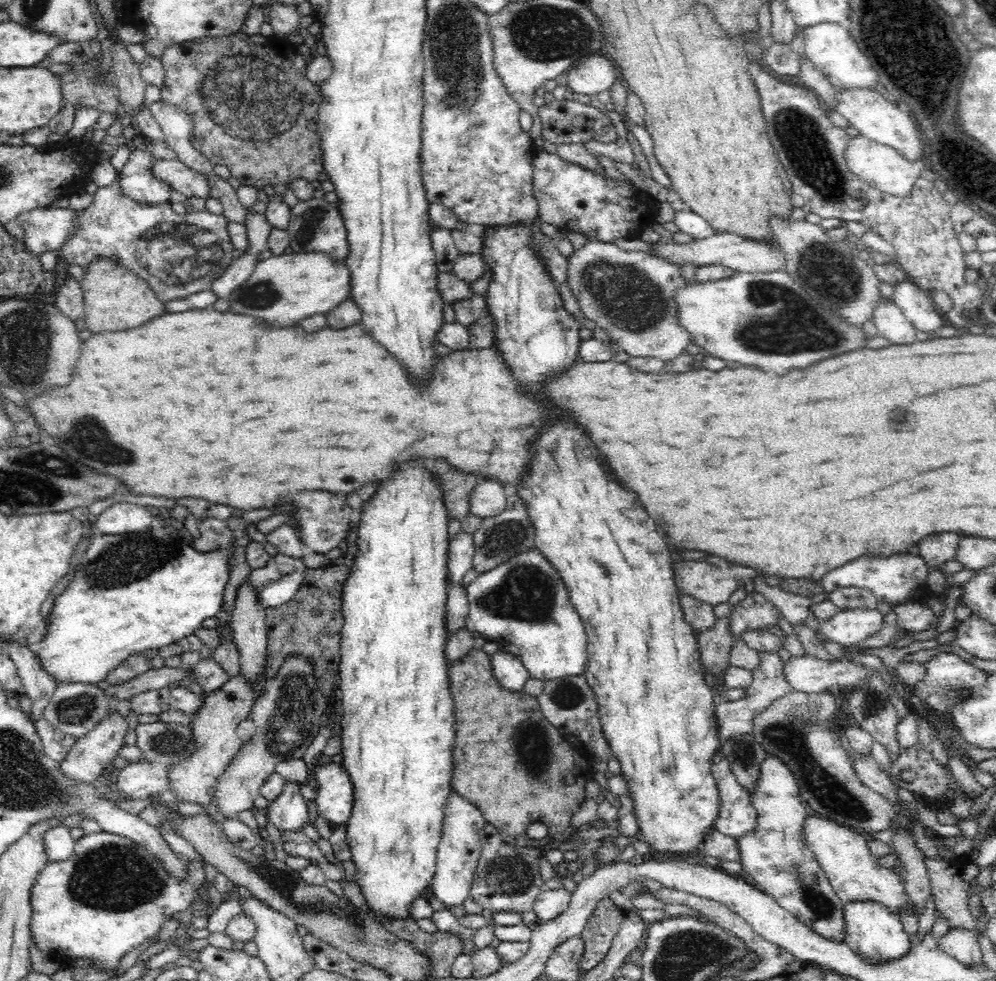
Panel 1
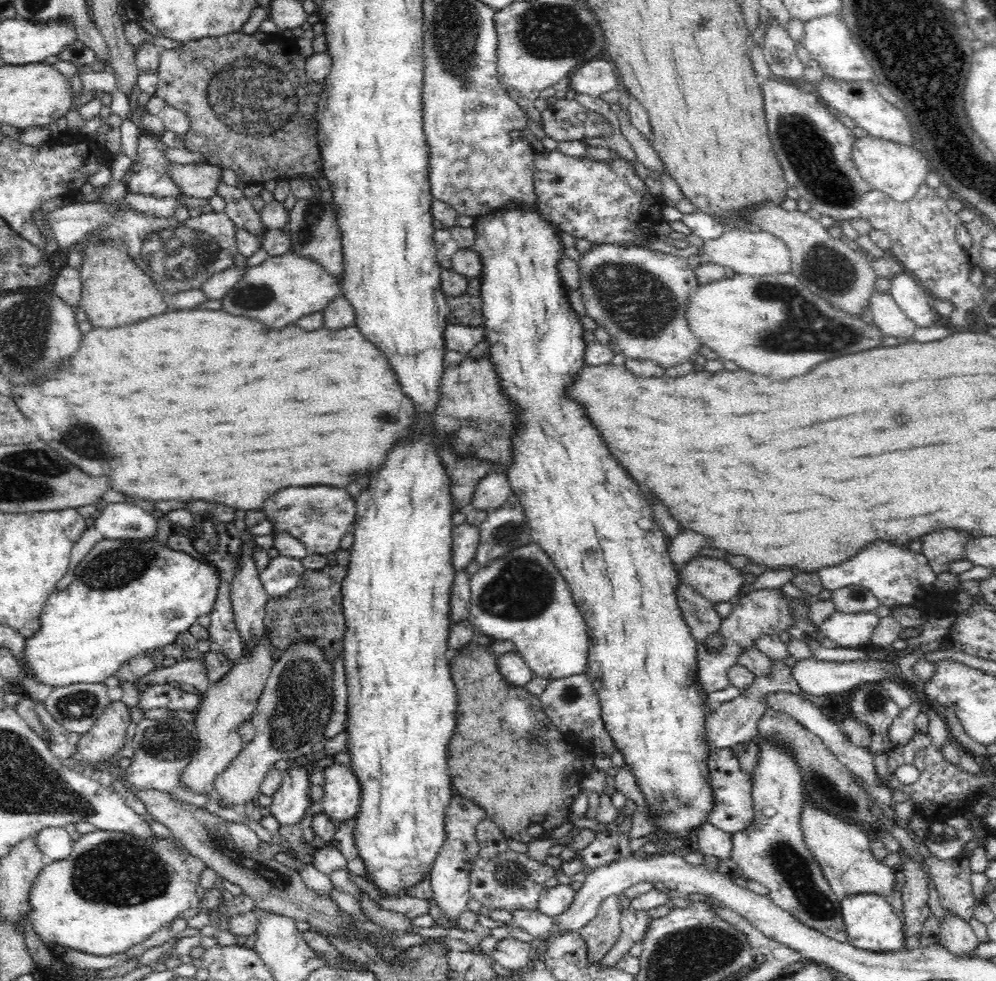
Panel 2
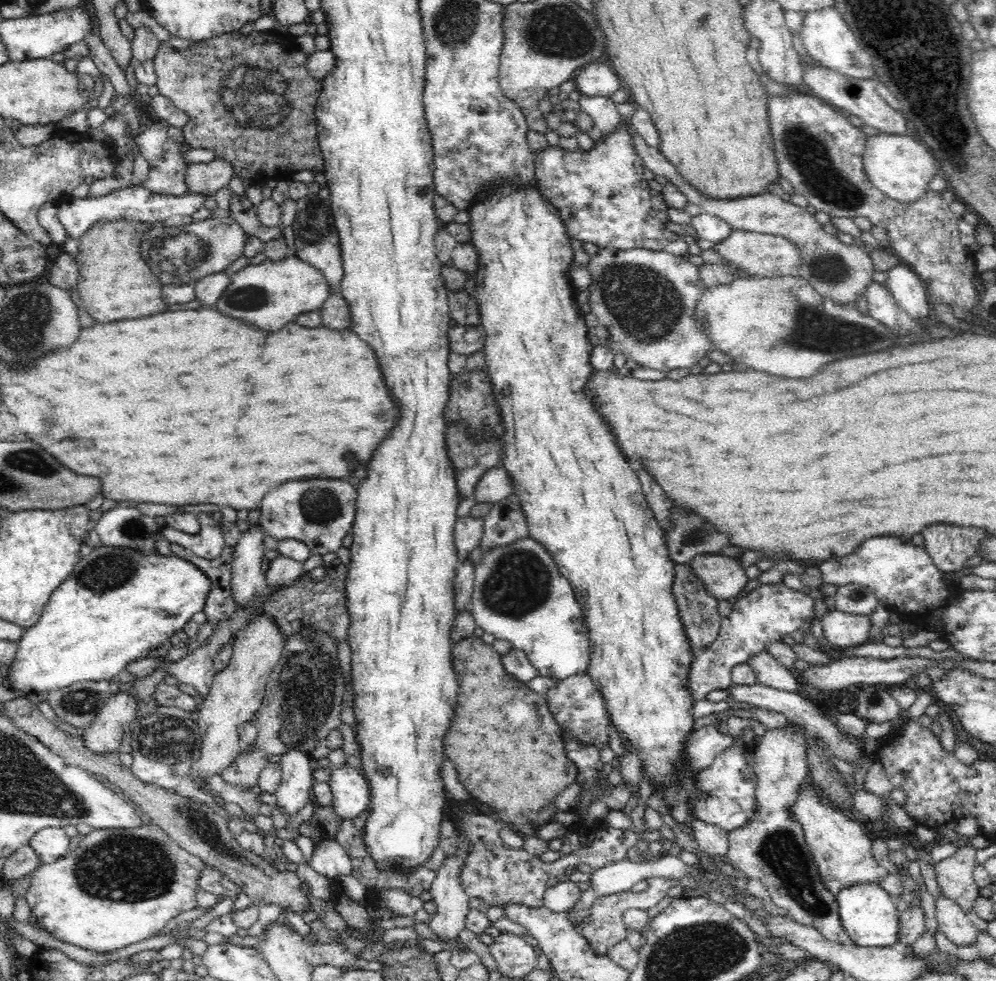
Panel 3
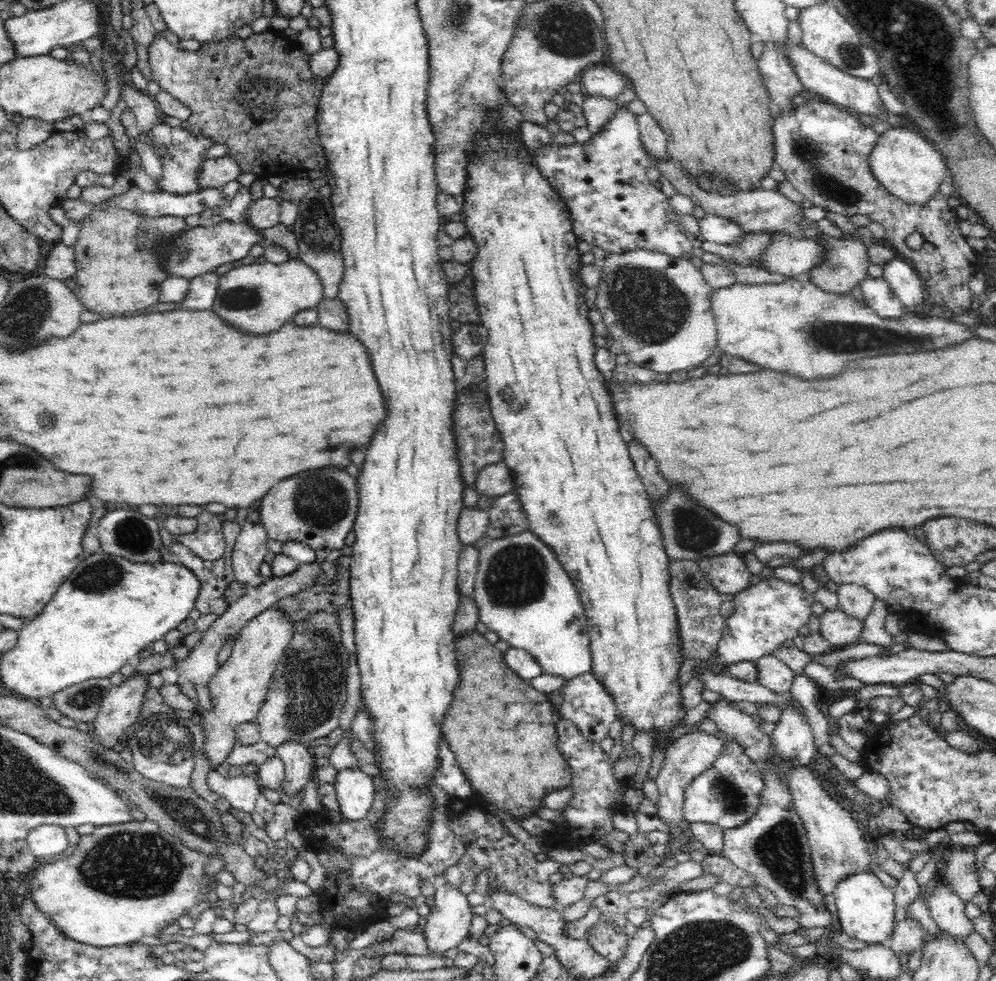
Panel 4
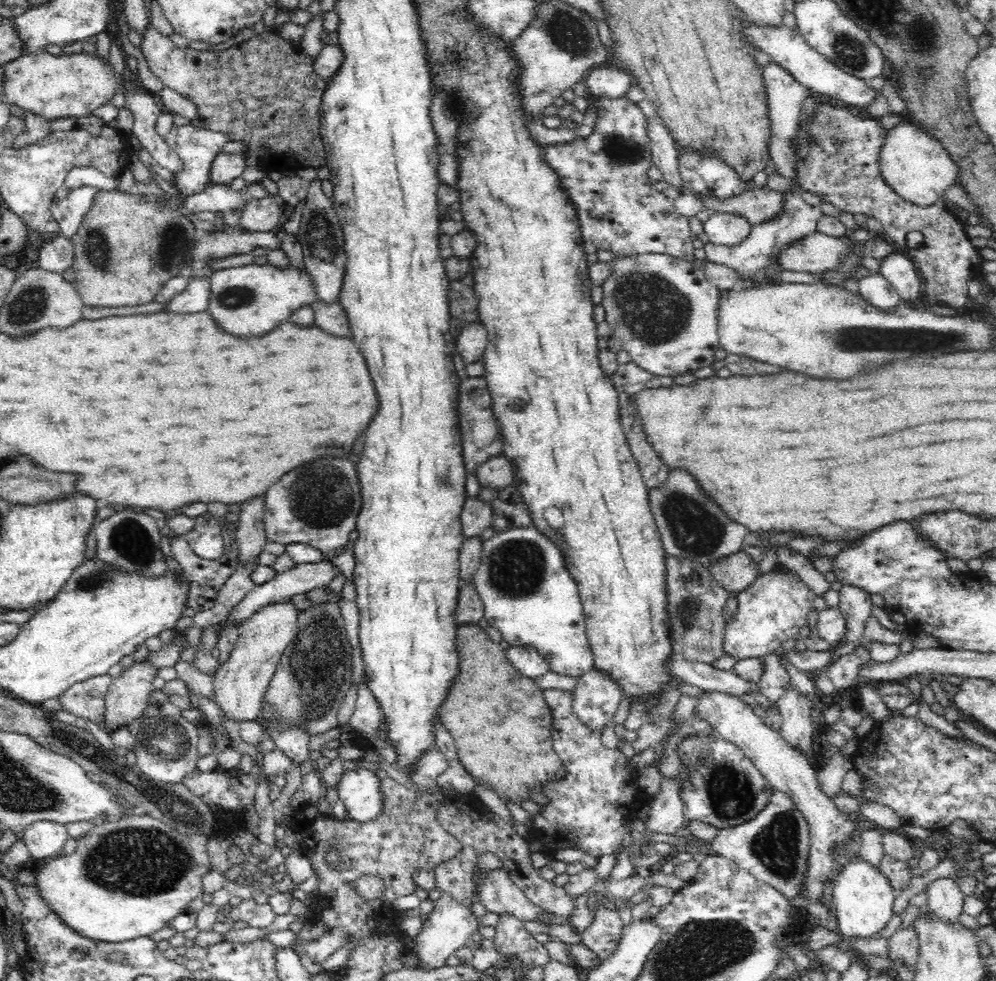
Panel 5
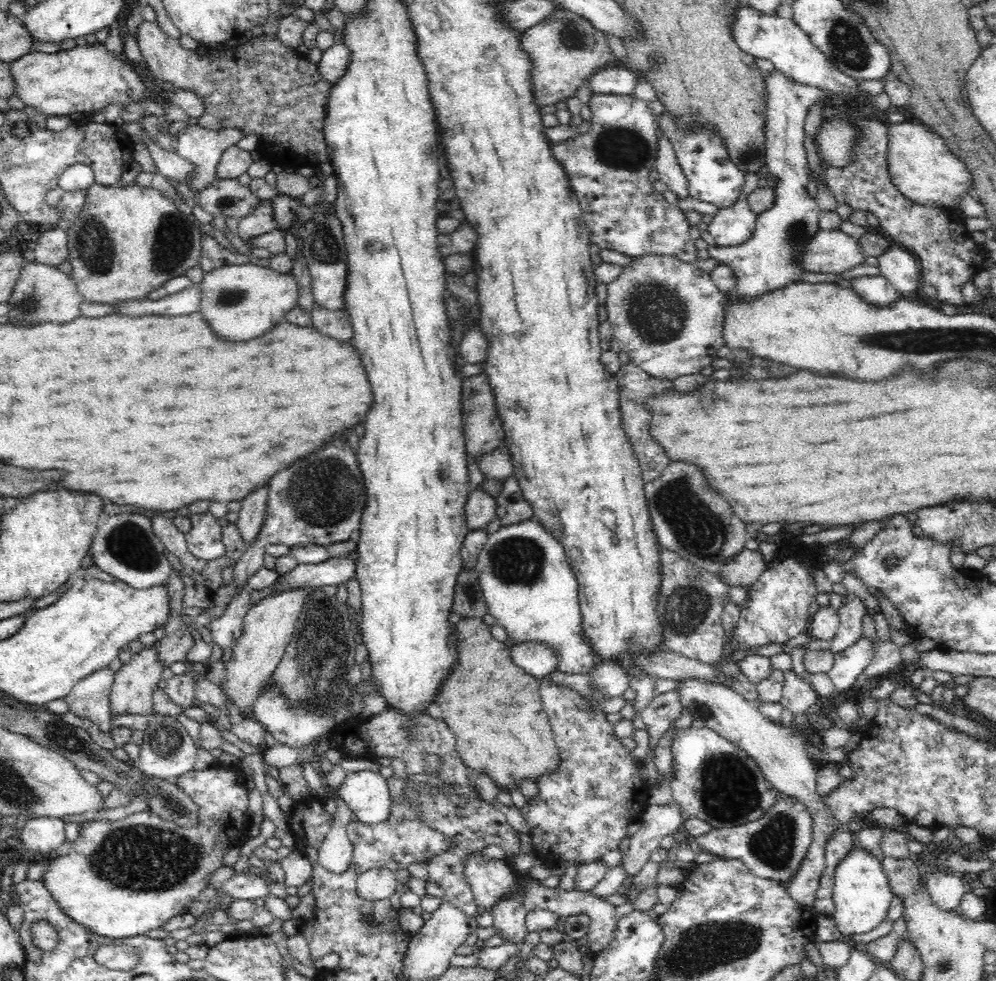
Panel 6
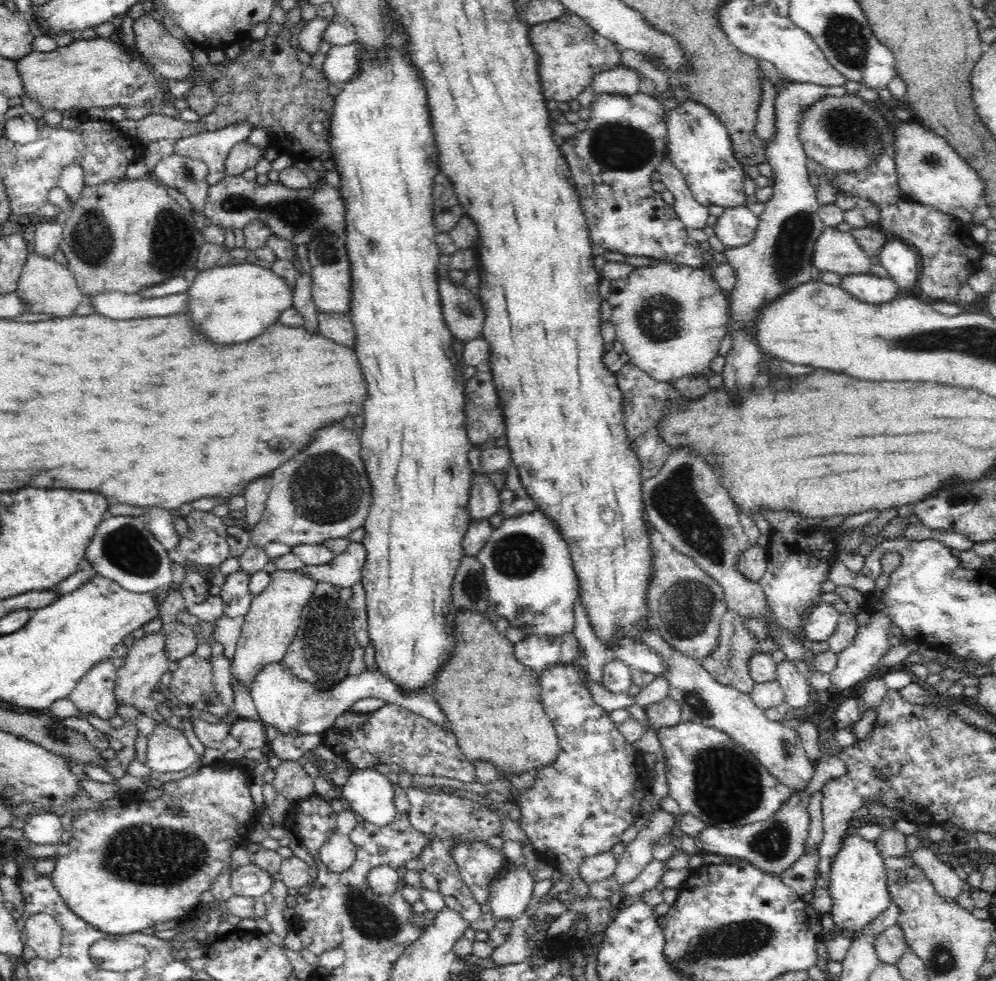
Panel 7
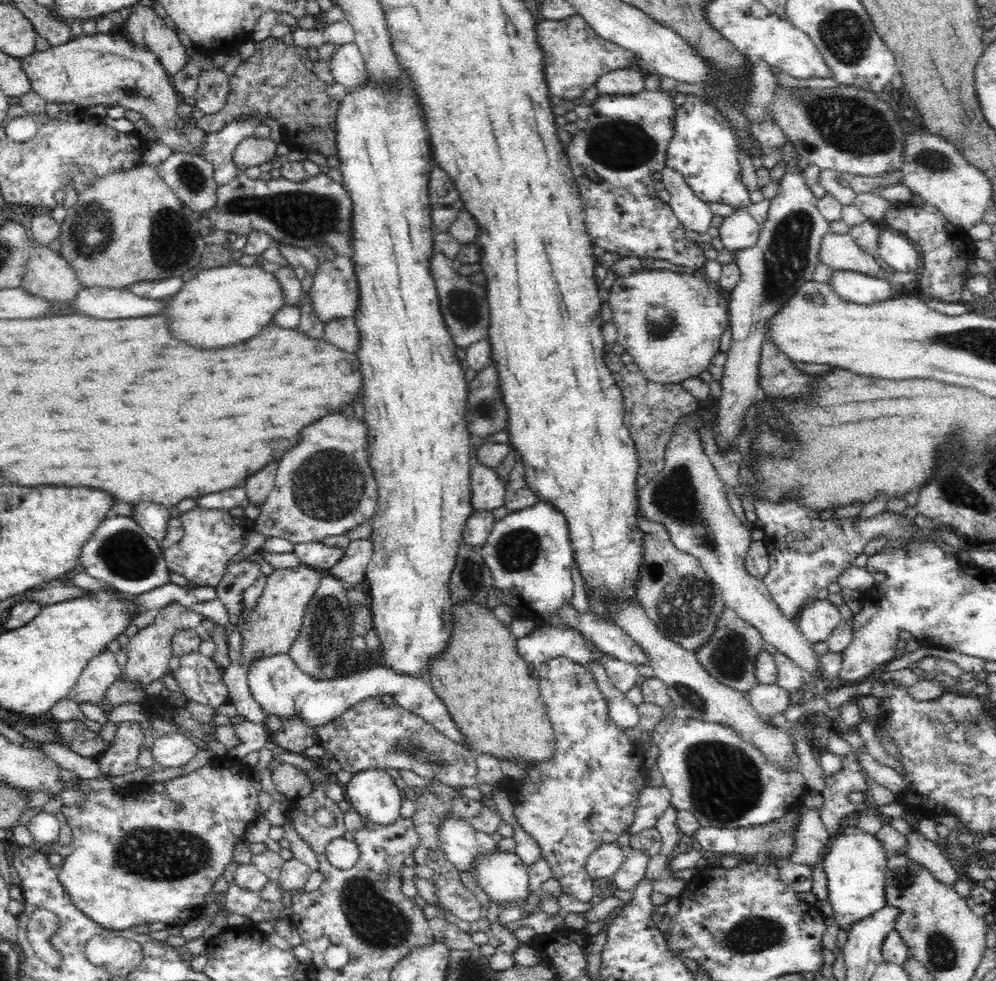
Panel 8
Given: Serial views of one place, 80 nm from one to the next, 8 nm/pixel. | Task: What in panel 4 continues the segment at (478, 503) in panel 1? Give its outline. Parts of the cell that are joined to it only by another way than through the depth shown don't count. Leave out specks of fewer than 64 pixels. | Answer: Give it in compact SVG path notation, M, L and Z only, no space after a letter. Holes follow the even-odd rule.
M500 460L496 464L490 464L480 470L475 482L479 495L488 495L492 498L504 496L514 488L514 479L510 468Z

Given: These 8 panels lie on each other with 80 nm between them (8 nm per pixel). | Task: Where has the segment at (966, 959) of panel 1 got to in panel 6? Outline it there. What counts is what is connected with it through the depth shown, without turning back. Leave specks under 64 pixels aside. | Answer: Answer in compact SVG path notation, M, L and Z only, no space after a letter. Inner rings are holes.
M936 864L928 866L925 875L928 877L927 890L932 903L945 912L956 912L962 896L967 893L966 878L937 870Z

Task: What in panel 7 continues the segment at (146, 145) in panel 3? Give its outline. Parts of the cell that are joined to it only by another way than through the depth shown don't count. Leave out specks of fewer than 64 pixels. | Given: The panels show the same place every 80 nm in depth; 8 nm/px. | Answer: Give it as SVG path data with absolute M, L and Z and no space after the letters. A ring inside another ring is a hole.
M246 121L229 124L217 131L202 130L194 136L174 140L173 153L204 161L208 165L206 181L213 185L226 178L226 156L235 144L246 141L252 130L252 125Z

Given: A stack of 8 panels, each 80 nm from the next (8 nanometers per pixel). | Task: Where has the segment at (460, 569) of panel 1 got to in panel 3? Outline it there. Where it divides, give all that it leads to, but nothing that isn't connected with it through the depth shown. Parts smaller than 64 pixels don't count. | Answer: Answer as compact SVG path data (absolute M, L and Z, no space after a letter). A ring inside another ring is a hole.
M474 515L463 517L456 522L454 530L458 567L467 560L470 552L479 546L485 532L484 518L475 518Z

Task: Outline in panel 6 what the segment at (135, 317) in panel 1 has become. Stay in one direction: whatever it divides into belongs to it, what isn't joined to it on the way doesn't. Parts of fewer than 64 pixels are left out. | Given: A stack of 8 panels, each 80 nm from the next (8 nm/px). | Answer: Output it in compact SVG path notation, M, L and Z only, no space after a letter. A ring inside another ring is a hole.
M135 182L123 187L94 183L87 190L80 212L71 218L72 223L65 230L71 276L84 301L114 304L143 299L170 278L184 276L189 268L199 263L202 240L199 224L192 216L181 212L162 192L152 187L140 187Z

